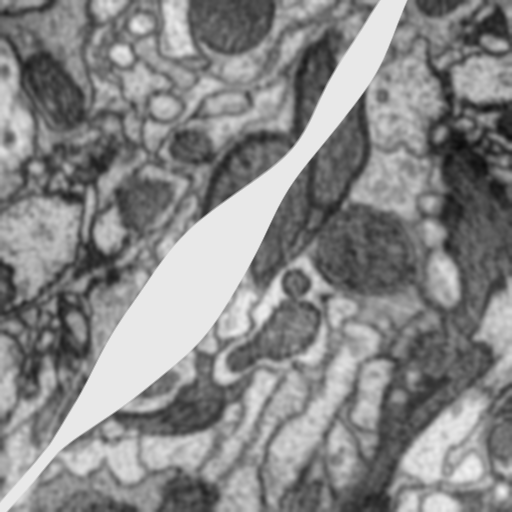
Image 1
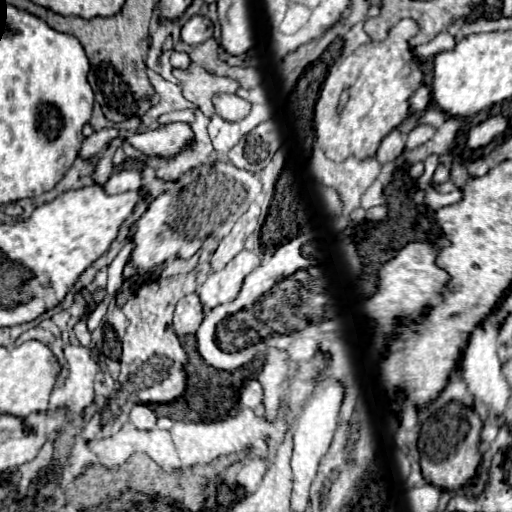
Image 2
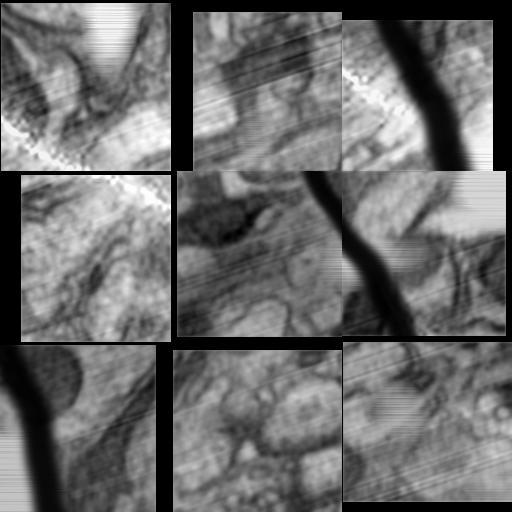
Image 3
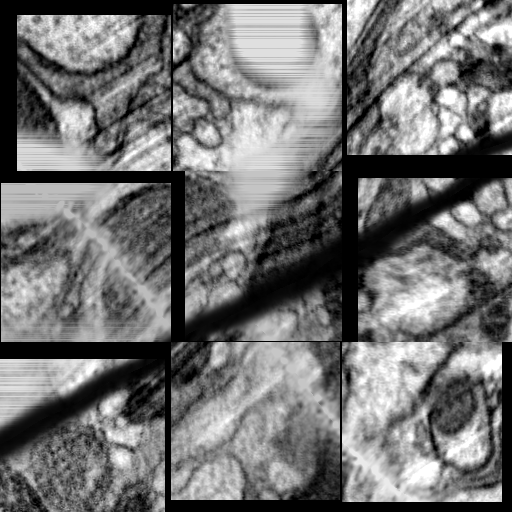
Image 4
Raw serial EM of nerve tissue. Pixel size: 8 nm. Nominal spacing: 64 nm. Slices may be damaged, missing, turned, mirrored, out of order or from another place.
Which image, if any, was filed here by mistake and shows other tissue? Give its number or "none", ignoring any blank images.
none

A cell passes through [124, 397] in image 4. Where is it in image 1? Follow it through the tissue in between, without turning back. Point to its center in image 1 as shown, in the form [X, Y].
[113, 430]

